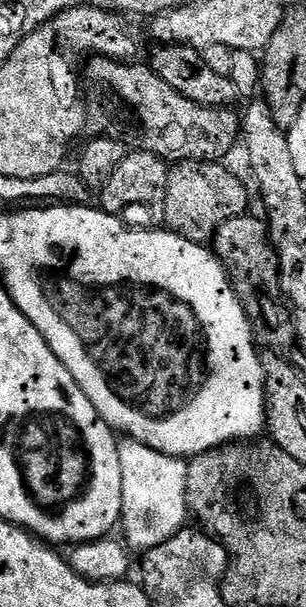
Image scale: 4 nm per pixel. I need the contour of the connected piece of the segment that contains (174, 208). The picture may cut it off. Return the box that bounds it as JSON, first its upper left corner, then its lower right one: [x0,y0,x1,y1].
[165,162,250,244]

